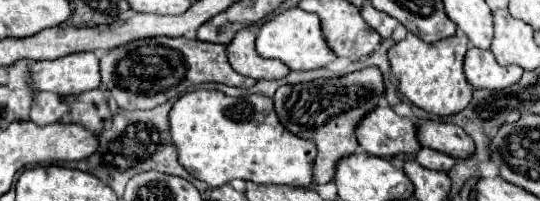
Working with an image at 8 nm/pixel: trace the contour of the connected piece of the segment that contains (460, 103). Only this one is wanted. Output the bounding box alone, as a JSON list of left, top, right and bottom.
[388,32,474,116]

